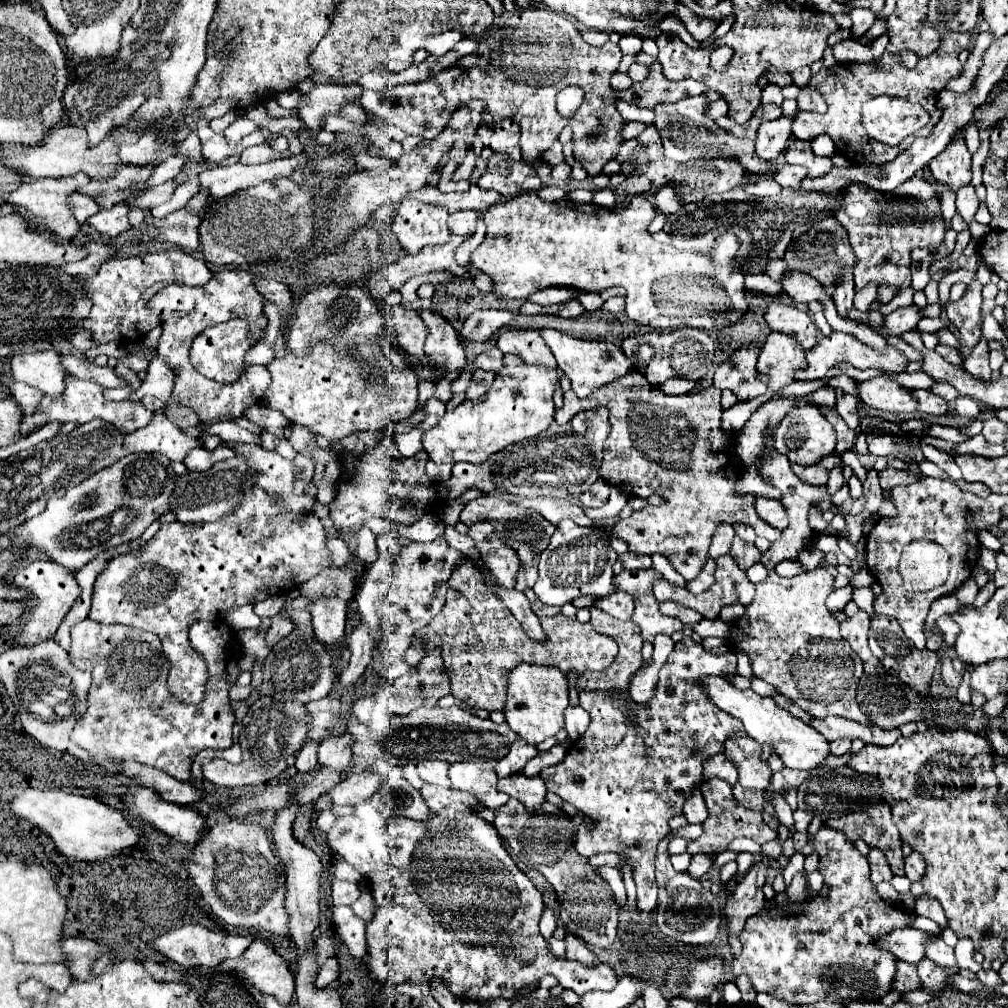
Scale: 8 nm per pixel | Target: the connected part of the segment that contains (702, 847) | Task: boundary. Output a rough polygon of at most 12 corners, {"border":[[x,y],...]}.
{"border":[[724,780],[702,786],[710,816],[690,854],[718,854],[734,838],[777,833],[736,802]]}

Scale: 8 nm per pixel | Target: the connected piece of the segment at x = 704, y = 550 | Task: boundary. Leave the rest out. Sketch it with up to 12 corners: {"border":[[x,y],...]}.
{"border":[[630,372],[602,480],[662,506],[614,524],[630,552],[694,580],[720,522],[770,542],[736,494],[718,388],[664,396]]}

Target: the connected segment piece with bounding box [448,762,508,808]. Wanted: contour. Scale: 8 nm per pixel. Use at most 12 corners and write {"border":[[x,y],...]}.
{"border":[[492,764],[450,766],[454,790],[470,792],[488,808],[508,798],[496,790]]}

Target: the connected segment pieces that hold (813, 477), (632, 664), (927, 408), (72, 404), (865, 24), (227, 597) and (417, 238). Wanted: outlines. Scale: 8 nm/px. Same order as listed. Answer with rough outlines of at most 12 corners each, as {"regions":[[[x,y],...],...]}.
{"regions":[[[836,454],[822,464],[792,466],[796,476],[808,484],[826,486],[828,472],[840,462]],[[592,606],[596,632],[618,644],[602,672],[578,678],[578,690],[626,690],[642,668],[642,636],[632,620],[618,622]],[[916,390],[920,412],[942,416],[948,410],[946,400],[928,392]],[[66,378],[62,398],[44,396],[22,434],[52,420],[102,418],[128,434],[152,412],[140,402],[112,402],[92,380]],[[854,8],[852,38],[858,40],[874,24],[874,12],[866,8]],[[254,486],[162,524],[98,576],[90,618],[156,634],[200,704],[198,620],[330,568],[326,532]],[[408,198],[392,232],[406,254],[450,240],[446,208]]]}

